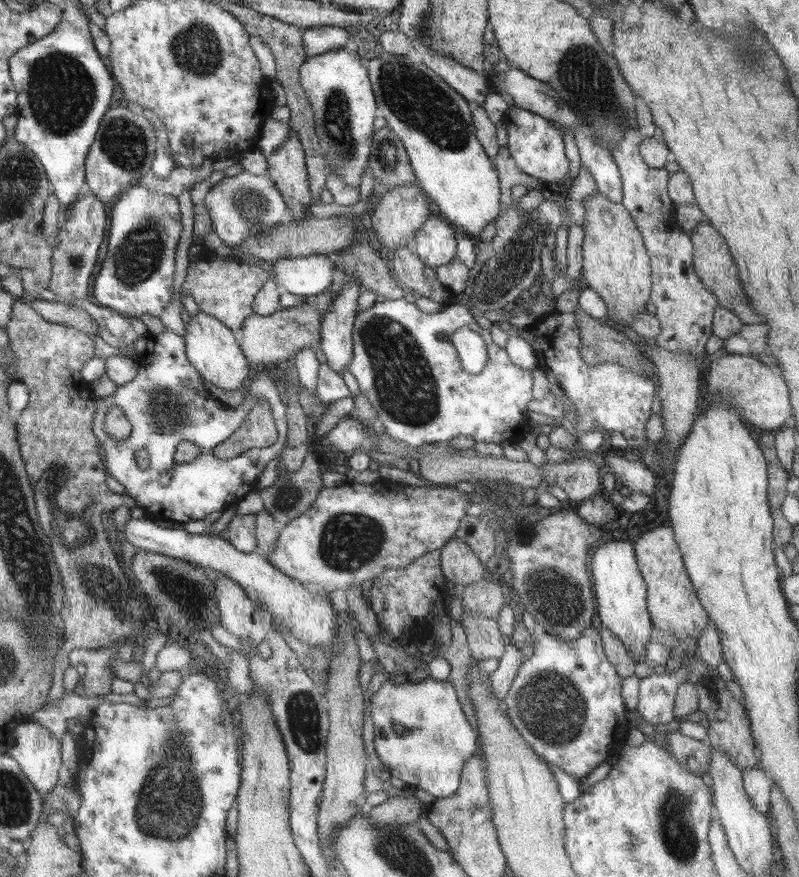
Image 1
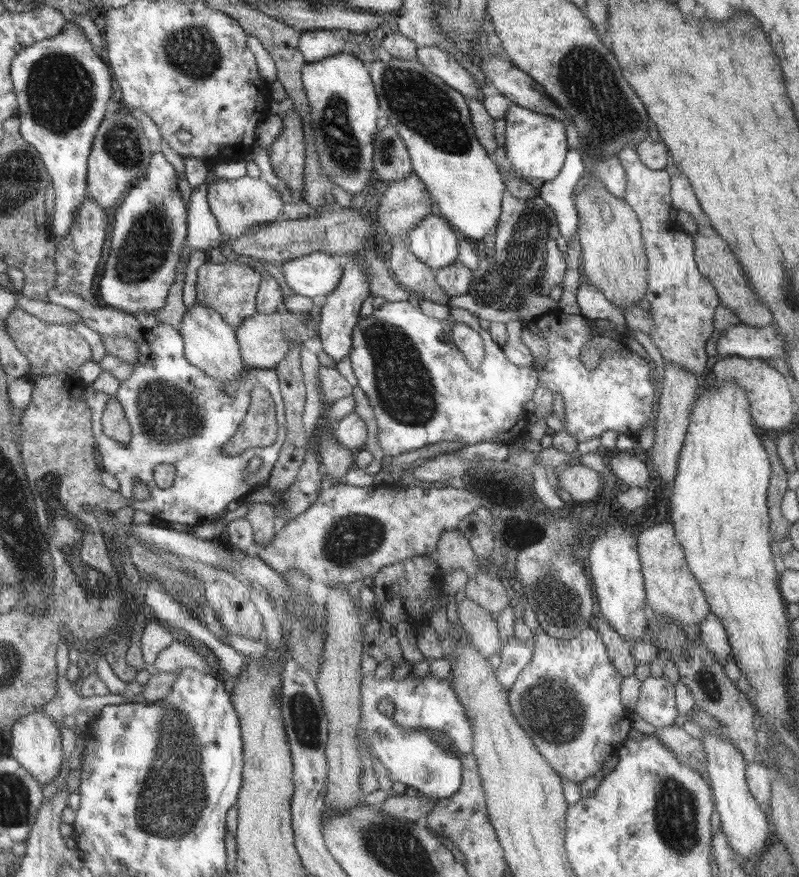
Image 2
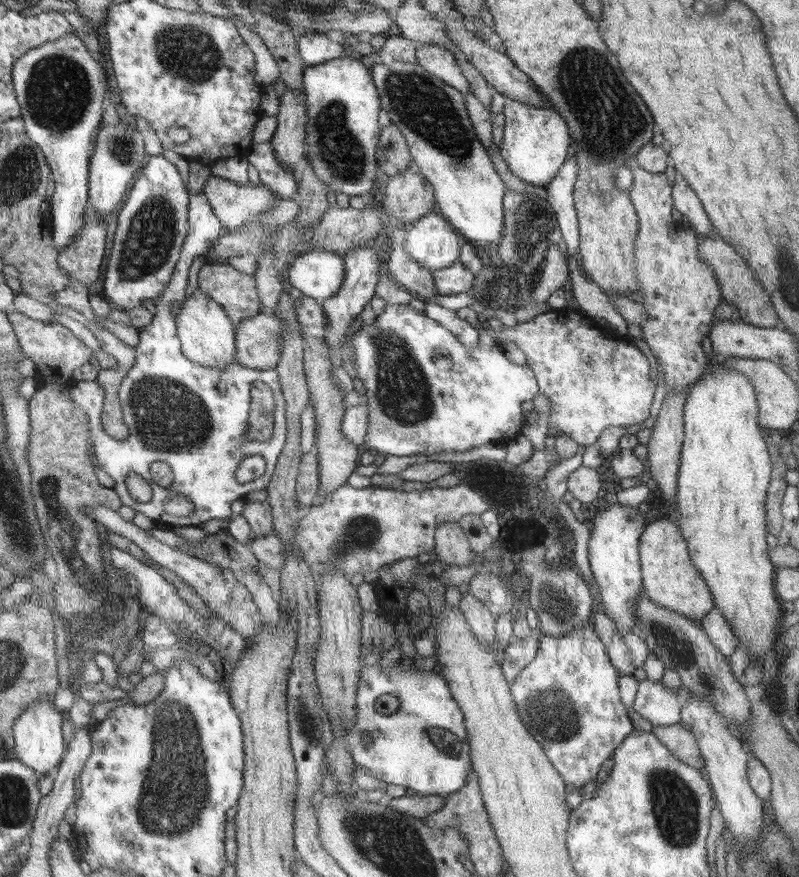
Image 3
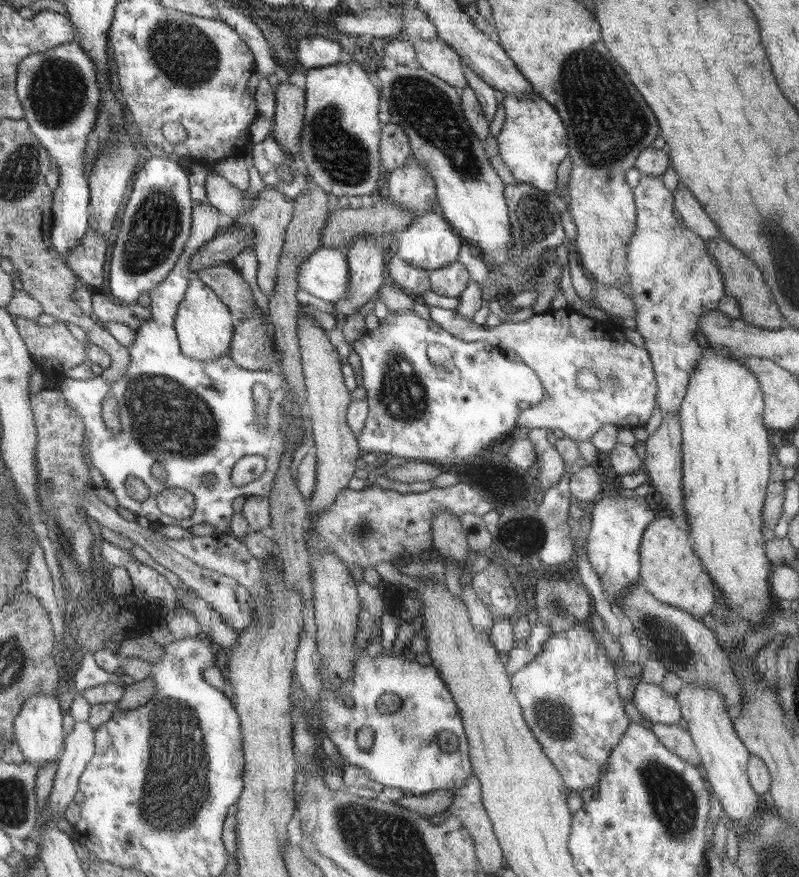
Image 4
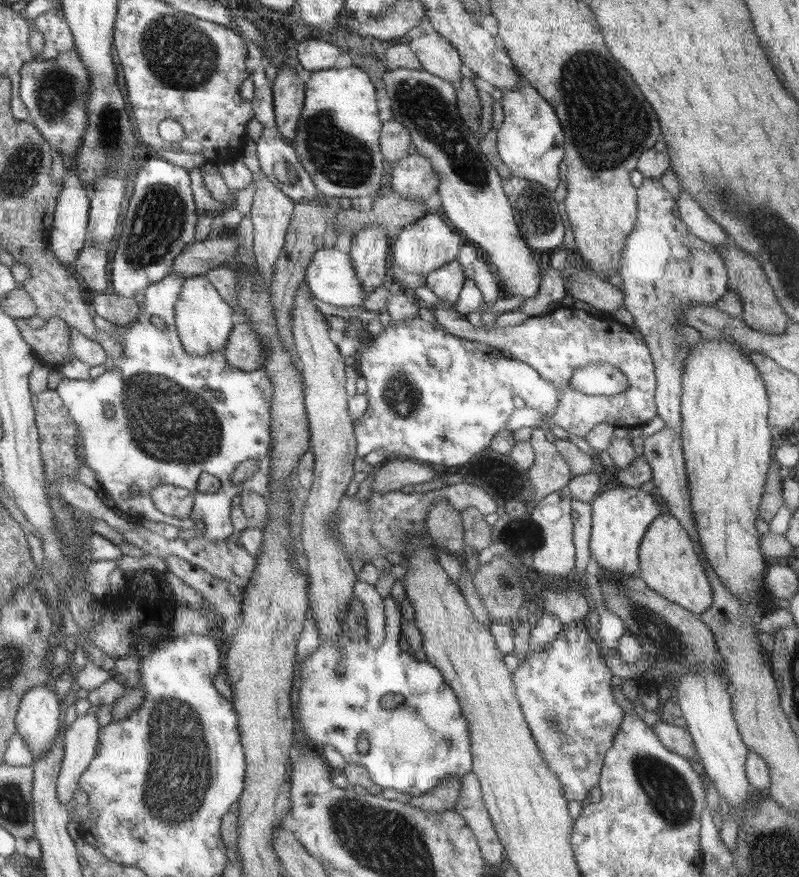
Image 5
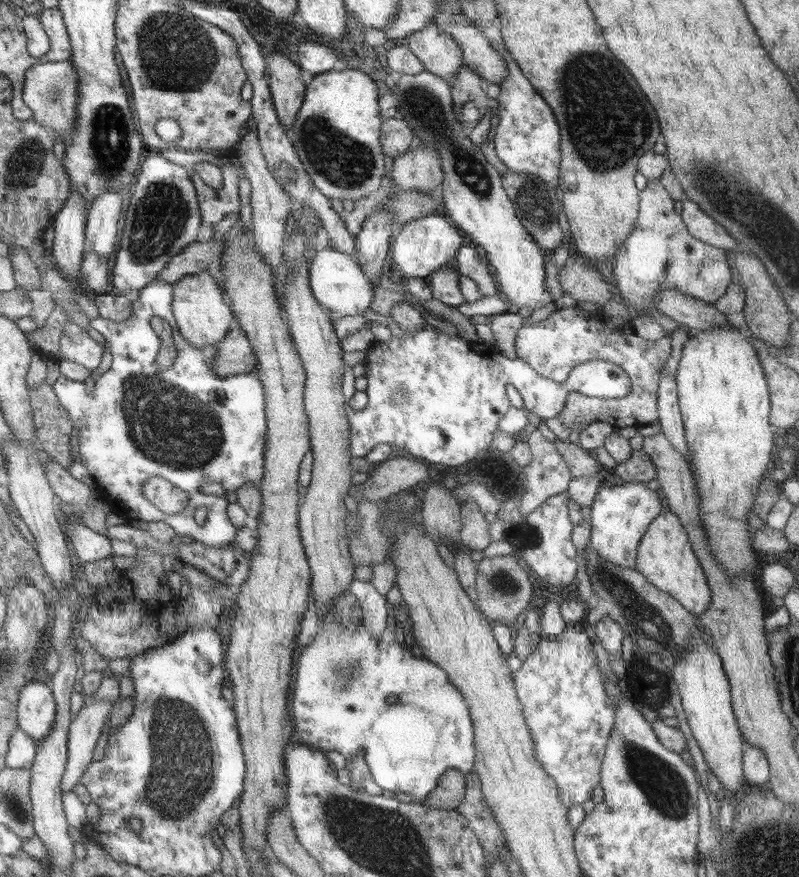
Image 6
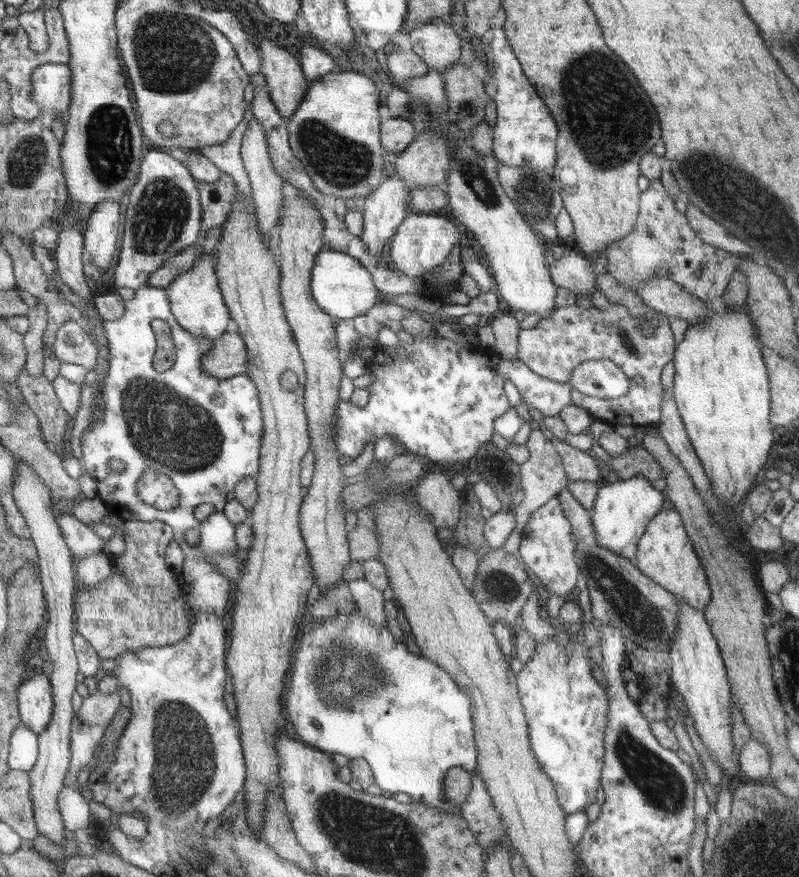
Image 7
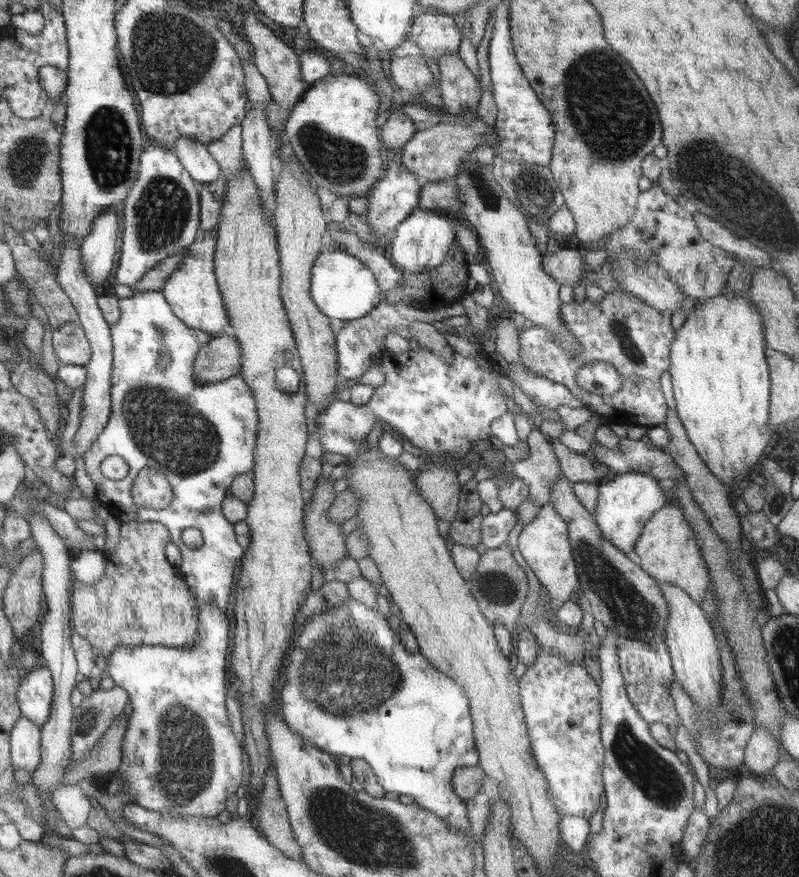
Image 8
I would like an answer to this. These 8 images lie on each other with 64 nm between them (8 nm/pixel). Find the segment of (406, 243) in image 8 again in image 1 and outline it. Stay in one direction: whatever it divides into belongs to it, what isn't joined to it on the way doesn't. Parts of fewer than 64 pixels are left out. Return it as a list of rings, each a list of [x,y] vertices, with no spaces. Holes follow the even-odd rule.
[[[432,214],[423,224],[423,228],[414,236],[411,248],[424,264],[433,269],[448,264],[456,258],[456,236],[449,222]]]

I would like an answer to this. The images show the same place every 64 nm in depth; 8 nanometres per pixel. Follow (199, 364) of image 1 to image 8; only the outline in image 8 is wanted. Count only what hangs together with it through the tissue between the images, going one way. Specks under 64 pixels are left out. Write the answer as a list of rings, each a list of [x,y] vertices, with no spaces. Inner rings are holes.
[[[216,229],[205,231],[204,240],[195,240],[191,246],[184,250],[185,258],[181,265],[166,280],[162,293],[174,309],[174,313],[188,328],[196,332],[220,334],[222,328],[228,324],[226,305],[222,304],[223,296],[216,284],[214,244],[217,244]]]

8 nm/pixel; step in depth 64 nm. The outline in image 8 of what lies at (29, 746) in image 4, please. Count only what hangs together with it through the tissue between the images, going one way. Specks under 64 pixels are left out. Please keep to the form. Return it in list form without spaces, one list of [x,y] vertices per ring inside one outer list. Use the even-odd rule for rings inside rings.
[[[41,664],[38,668],[34,668],[24,674],[24,680],[19,683],[18,702],[19,707],[23,711],[23,716],[31,720],[34,724],[42,726],[49,719],[51,714],[52,700],[52,675],[46,664]]]

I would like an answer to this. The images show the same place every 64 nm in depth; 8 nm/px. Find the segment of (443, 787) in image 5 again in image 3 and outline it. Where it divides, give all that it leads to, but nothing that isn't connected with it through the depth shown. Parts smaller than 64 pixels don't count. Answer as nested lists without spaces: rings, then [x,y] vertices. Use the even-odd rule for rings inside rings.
[[[408,793],[400,798],[387,798],[384,803],[388,808],[400,812],[402,815],[416,816],[424,820],[429,814],[436,812],[443,804],[446,796],[418,795]]]

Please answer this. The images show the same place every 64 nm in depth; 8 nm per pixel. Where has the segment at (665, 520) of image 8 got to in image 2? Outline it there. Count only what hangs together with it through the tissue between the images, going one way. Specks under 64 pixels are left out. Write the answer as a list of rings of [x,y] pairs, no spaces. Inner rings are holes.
[[[656,524],[638,534],[638,550],[643,562],[643,573],[647,580],[647,603],[653,616],[672,618],[682,627],[700,625],[710,614],[706,593],[700,588],[688,565],[683,545],[676,537],[672,524]]]

